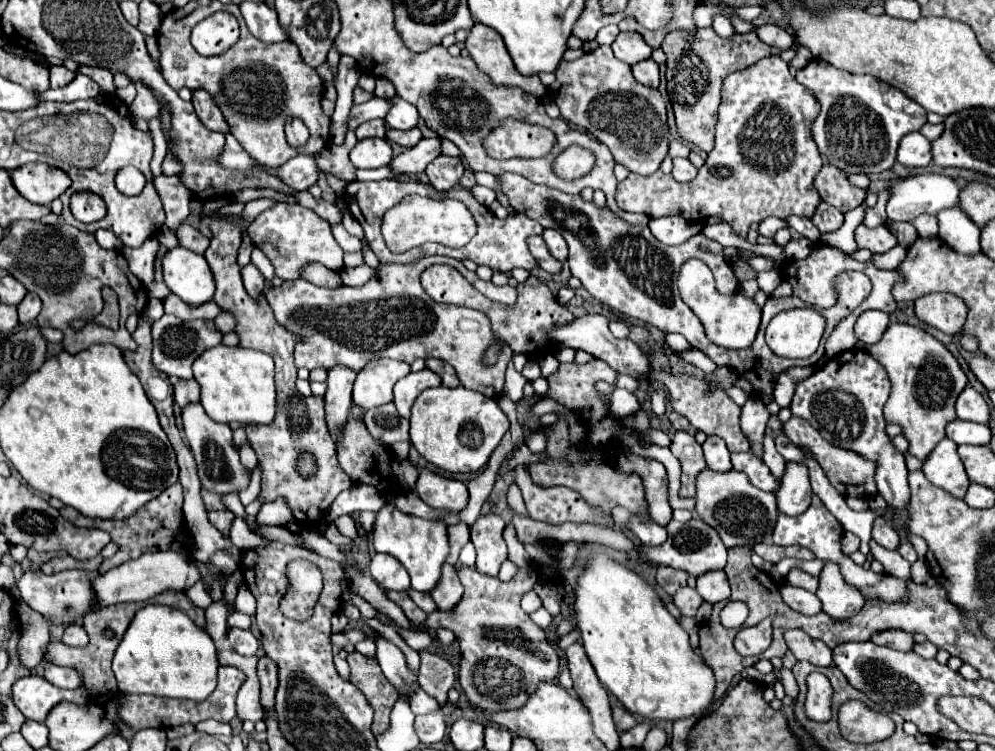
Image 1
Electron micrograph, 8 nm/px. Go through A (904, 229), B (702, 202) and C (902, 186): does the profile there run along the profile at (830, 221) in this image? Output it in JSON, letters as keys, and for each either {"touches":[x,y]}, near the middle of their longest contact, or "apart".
{"A":"apart","B":{"touches":[815,209]},"C":"apart"}

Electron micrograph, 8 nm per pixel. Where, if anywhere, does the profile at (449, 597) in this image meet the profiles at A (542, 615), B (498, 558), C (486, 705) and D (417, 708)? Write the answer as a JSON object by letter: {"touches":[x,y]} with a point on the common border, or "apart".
{"A":"apart","B":"apart","C":{"touches":[462,593]},"D":"apart"}

